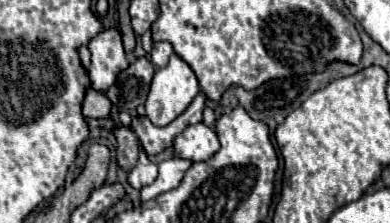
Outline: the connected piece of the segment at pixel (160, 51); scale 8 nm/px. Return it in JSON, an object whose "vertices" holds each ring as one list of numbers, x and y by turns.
{"vertices":[[160,41,160,43,154,43,152,45,152,53,150,53,150,61,156,65,156,67,164,67,170,59,170,55,174,53,172,45,168,41]]}

